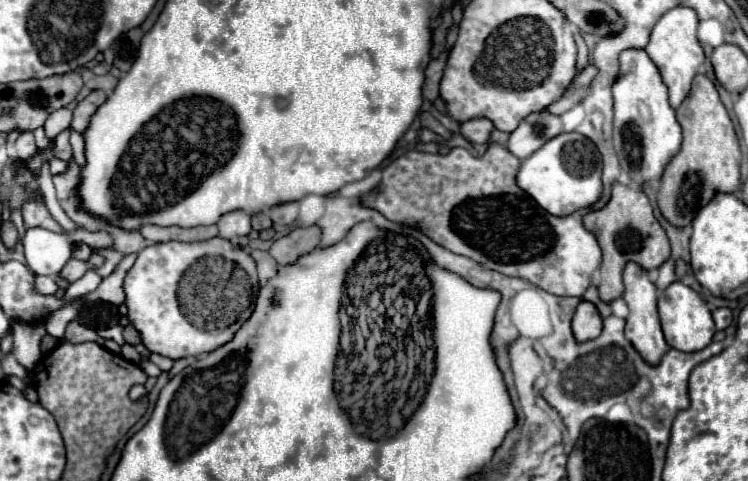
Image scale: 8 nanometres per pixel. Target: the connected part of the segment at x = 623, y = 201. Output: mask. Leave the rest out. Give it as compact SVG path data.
M613 184L613 192L611 192L611 200L609 204L599 210L599 212L589 212L583 216L583 226L595 234L597 234L597 242L603 250L603 264L601 264L601 284L599 284L599 298L603 302L613 302L617 298L621 298L623 294L623 268L627 262L635 262L639 264L643 270L653 270L659 268L669 256L669 240L663 232L663 228L659 226L659 222L653 216L653 208L649 204L649 198L631 186L623 186L623 184Z

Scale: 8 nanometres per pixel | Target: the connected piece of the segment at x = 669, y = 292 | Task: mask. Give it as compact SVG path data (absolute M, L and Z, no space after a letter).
M673 282L669 288L659 292L659 316L661 316L661 330L667 344L681 352L697 352L705 348L715 334L715 324L707 304L695 290L691 290L681 282Z

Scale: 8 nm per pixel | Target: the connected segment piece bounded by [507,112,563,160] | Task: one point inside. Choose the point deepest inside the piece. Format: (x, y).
(535, 130)

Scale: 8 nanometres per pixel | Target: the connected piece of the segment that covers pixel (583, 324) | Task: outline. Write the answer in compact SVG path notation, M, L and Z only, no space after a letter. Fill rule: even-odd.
M581 302L573 316L573 336L577 342L595 340L601 334L603 320L591 302Z

